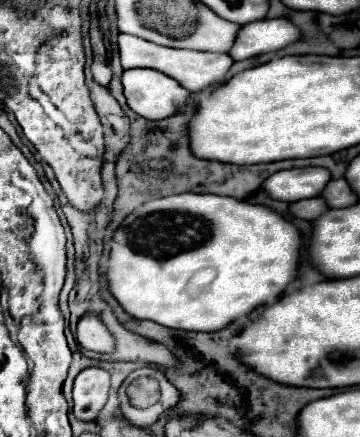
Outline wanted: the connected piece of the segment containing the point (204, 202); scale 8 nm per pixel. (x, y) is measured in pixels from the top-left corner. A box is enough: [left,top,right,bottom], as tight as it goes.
[107,192,303,332]

